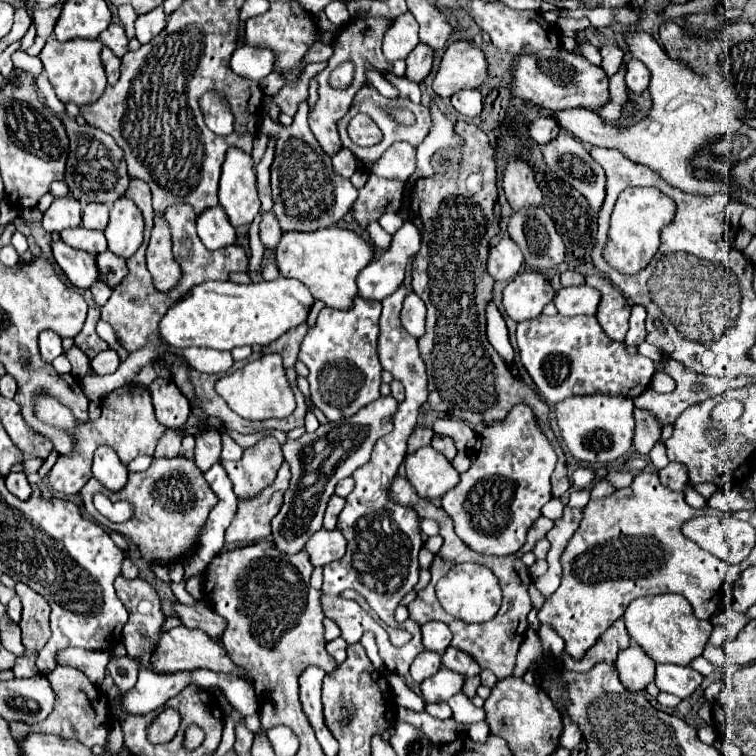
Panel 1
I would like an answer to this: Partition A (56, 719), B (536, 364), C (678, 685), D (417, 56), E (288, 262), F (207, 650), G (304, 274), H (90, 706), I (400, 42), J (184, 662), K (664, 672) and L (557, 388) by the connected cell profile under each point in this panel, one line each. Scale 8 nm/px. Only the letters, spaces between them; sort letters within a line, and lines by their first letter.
A H
B L
C K
D
E G
F J
I

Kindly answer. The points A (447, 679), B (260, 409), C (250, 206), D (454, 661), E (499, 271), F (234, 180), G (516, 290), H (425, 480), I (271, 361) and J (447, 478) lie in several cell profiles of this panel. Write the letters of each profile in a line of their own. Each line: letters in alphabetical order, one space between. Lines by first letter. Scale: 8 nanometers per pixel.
A
B I
C F
D
E
G
H J

